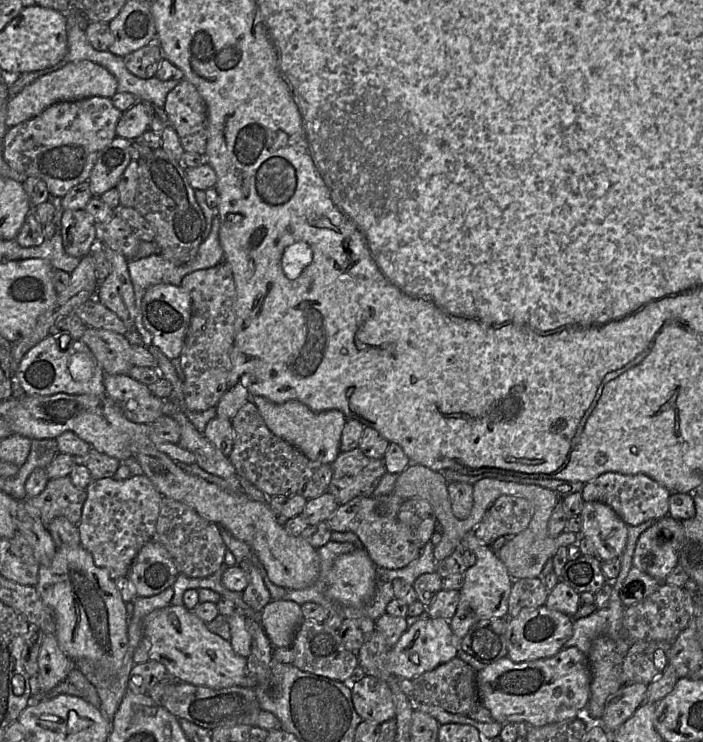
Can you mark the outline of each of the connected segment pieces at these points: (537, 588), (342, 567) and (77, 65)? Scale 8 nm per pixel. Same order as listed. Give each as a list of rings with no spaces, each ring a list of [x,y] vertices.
[[[543,578],[514,580],[508,601],[508,617],[517,616],[523,608],[537,608],[545,605],[548,594]]]
[[[364,548],[339,555],[328,574],[326,597],[344,607],[361,607],[373,597],[377,565]]]
[[[89,61],[69,62],[63,68],[39,77],[25,86],[16,96],[10,97],[7,104],[6,125],[16,126],[41,114],[49,106],[58,102],[78,101],[94,96],[111,98],[117,93],[117,79],[106,68]]]

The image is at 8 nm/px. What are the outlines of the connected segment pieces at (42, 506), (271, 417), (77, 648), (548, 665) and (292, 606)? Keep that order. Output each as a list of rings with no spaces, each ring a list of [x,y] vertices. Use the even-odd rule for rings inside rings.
[[[65,476],[49,480],[38,496],[25,499],[25,505],[45,527],[56,517],[65,517],[78,525],[86,499],[86,489],[77,488],[69,476]]]
[[[252,396],[251,400],[257,406],[269,430],[300,450],[308,459],[329,465],[336,460],[341,452],[340,441],[347,421],[346,416],[340,410],[313,411],[297,400],[275,403],[262,396]]]
[[[81,545],[56,548],[51,563],[39,566],[35,588],[54,611],[55,636],[68,658],[86,659],[111,674],[122,666],[129,642],[125,602],[108,571],[95,565],[91,553]]]
[[[576,647],[562,648],[552,657],[514,662],[508,656],[486,664],[476,672],[480,702],[499,723],[526,722],[544,726],[581,716],[590,696],[588,655]]]
[[[291,600],[270,601],[260,612],[261,625],[273,647],[290,647],[303,620],[301,605]]]

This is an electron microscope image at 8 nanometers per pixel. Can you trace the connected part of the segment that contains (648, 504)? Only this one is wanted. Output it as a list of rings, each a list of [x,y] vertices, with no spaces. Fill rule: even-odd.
[[[606,472],[585,483],[581,494],[585,502],[599,501],[610,506],[628,526],[636,526],[647,520],[658,520],[669,515],[671,492],[645,474]]]

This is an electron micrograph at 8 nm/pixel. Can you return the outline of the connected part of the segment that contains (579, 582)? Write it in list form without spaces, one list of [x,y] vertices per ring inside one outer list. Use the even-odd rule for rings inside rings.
[[[581,555],[566,563],[562,570],[561,581],[578,593],[595,594],[607,582],[607,579],[602,571],[602,561],[598,557]]]

